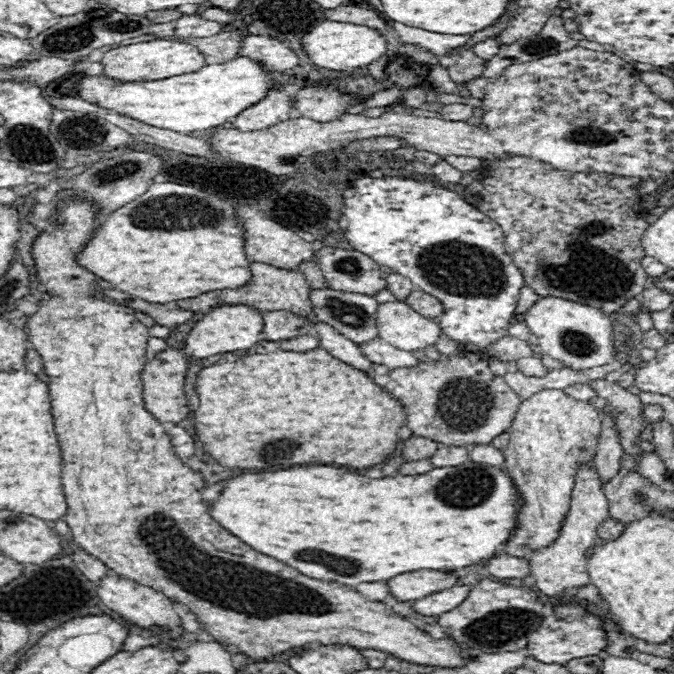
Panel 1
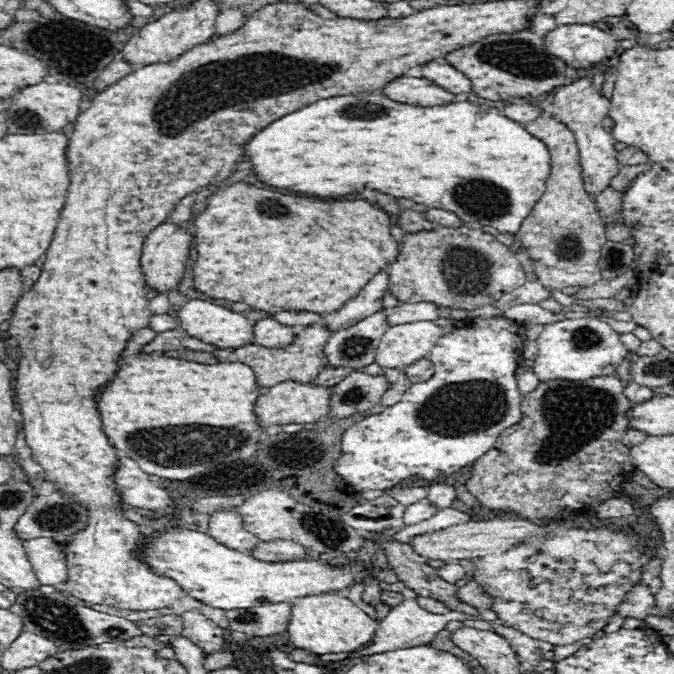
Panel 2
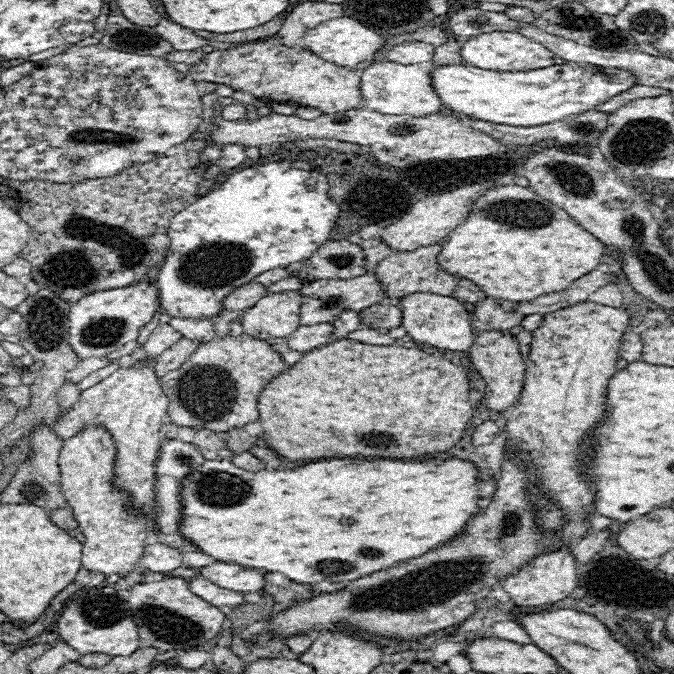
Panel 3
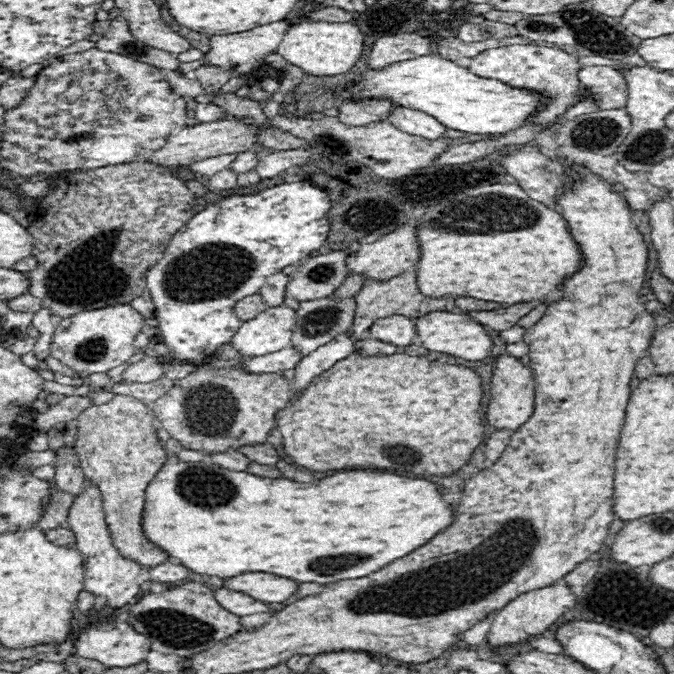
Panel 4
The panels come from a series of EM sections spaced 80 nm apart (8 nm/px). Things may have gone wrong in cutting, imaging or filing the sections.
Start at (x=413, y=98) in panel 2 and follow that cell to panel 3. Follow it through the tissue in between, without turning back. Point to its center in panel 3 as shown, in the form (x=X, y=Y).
(x=227, y=576)

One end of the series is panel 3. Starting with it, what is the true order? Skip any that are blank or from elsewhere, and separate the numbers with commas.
3, 1, 4, 2

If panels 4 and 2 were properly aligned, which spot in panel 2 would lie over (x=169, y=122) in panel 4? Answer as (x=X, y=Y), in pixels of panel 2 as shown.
(x=484, y=565)

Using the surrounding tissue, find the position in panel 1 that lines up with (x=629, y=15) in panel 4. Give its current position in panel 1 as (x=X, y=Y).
(x=44, y=15)

